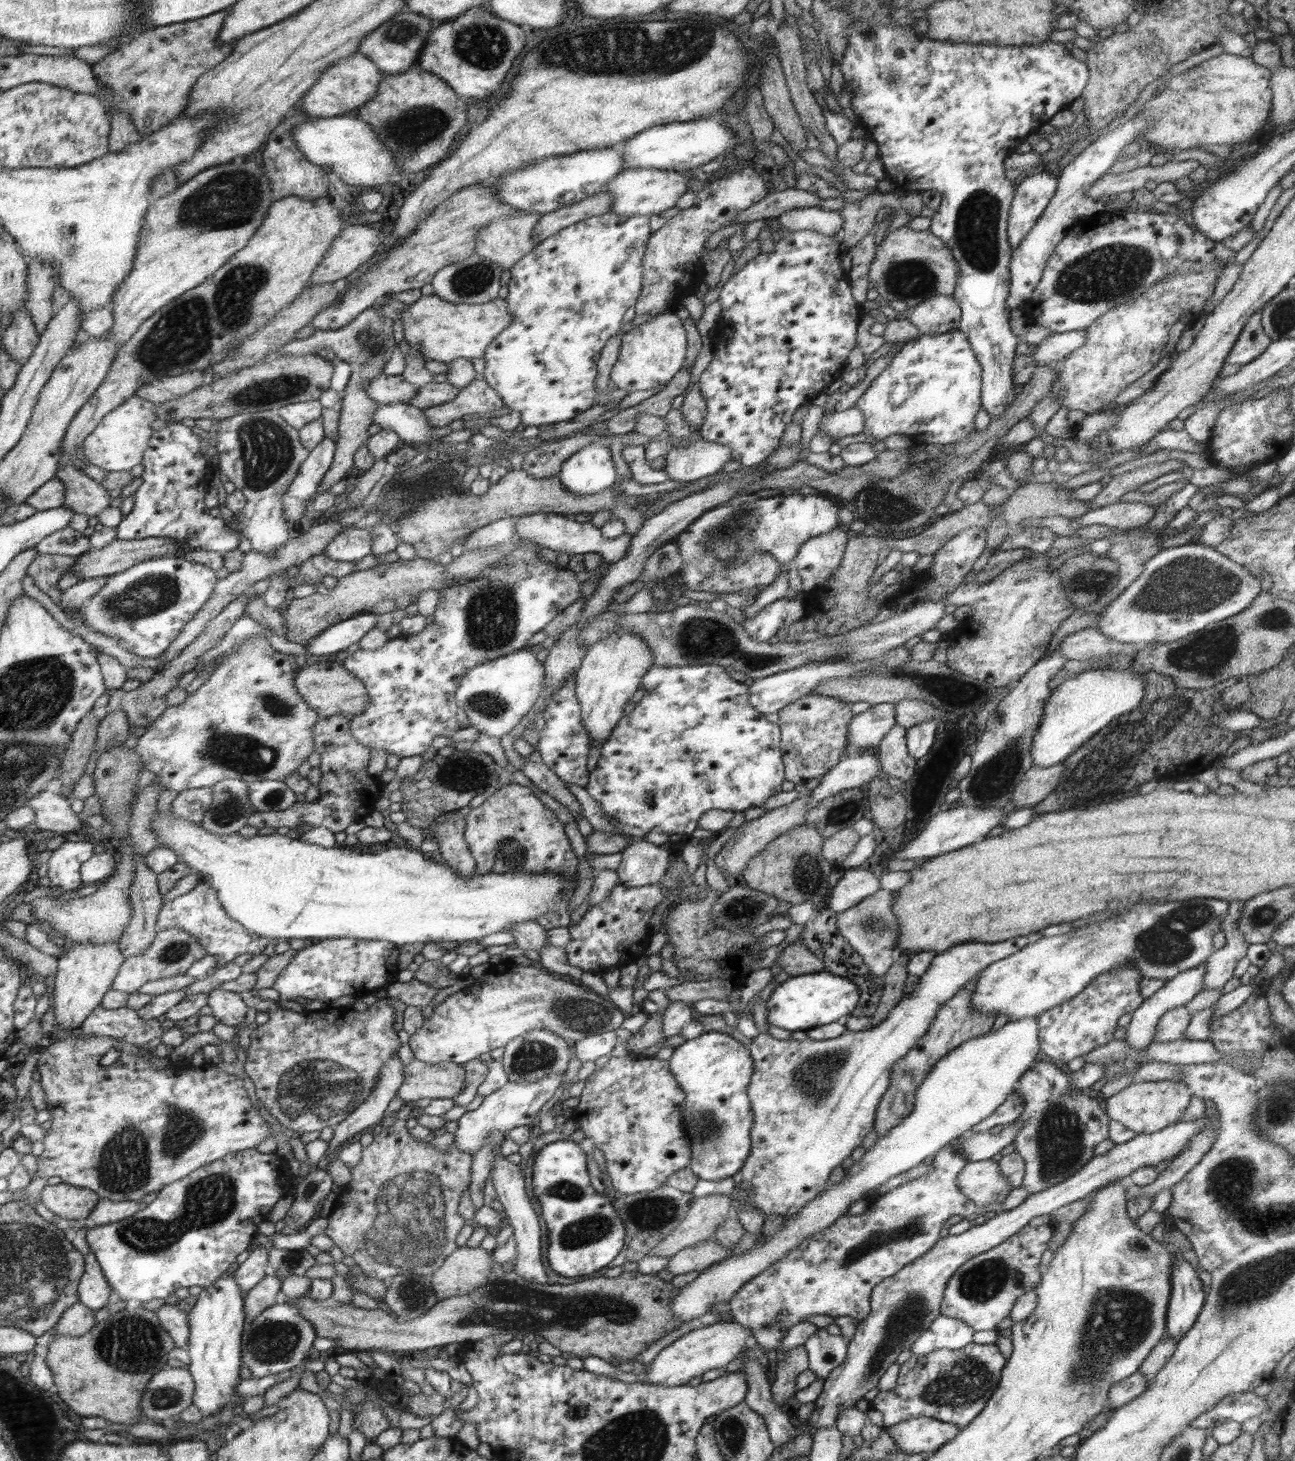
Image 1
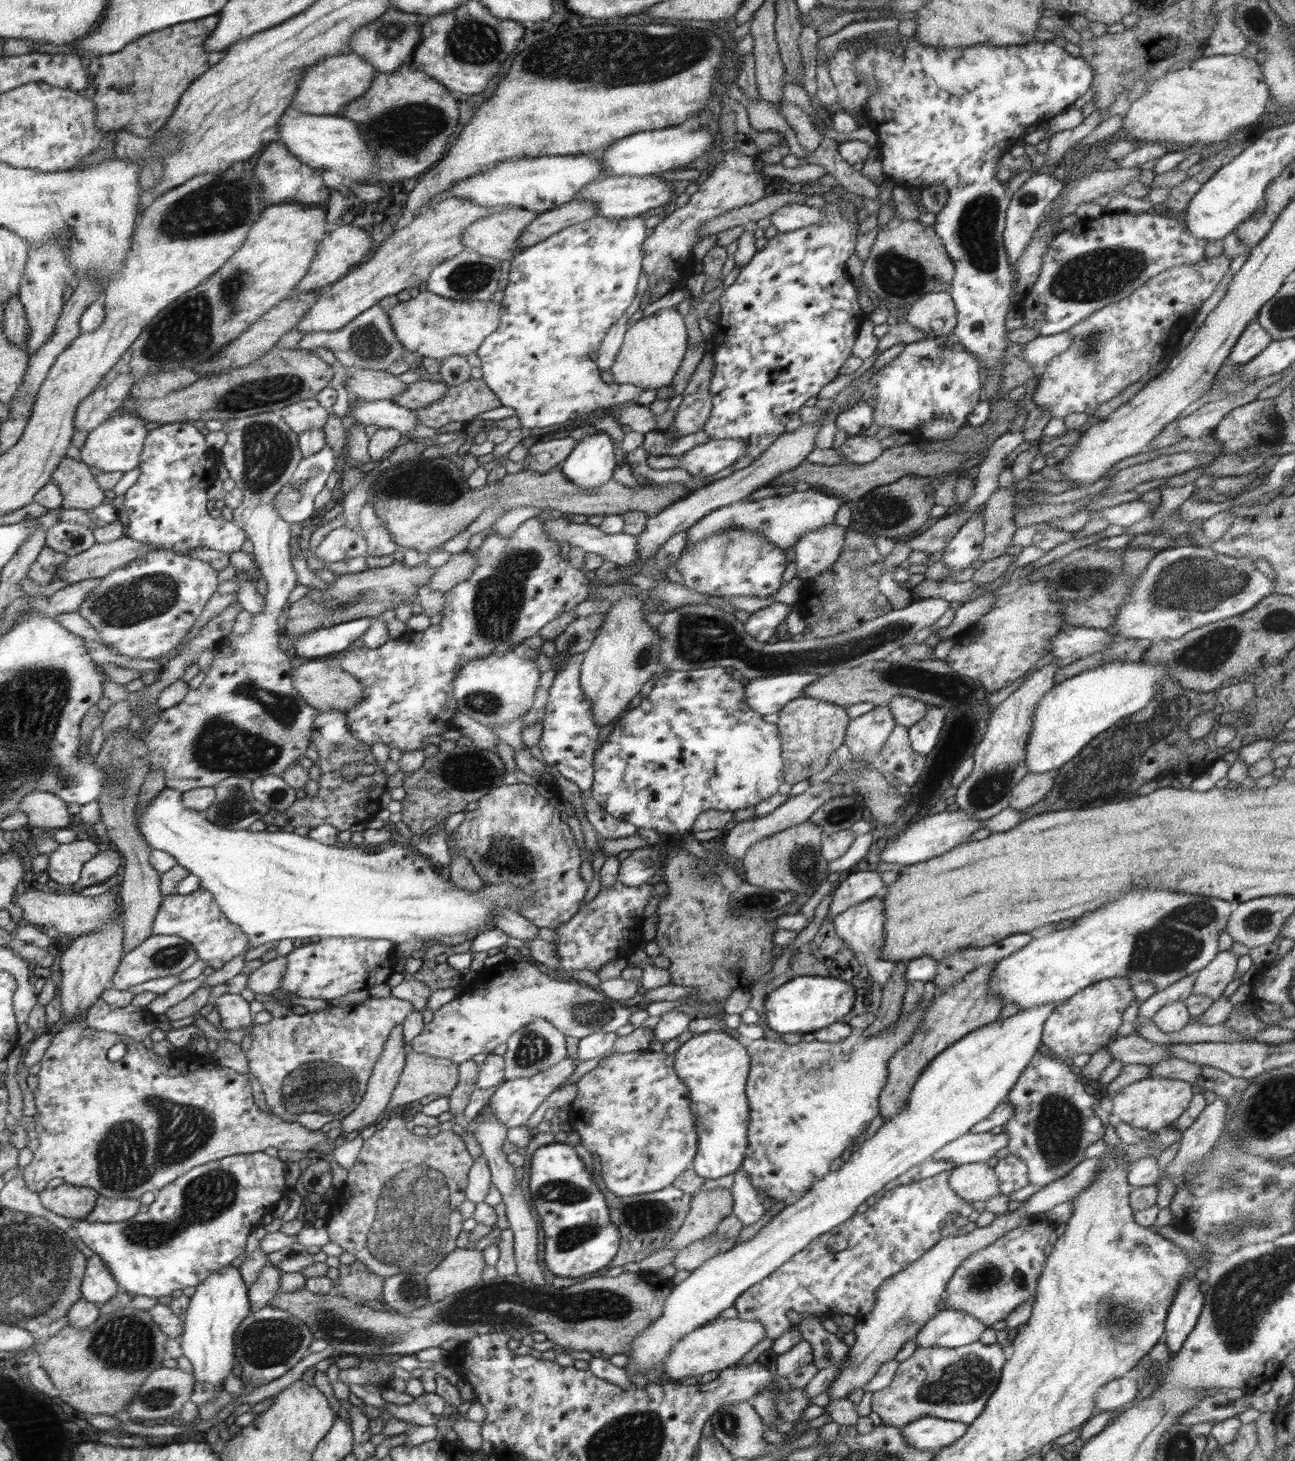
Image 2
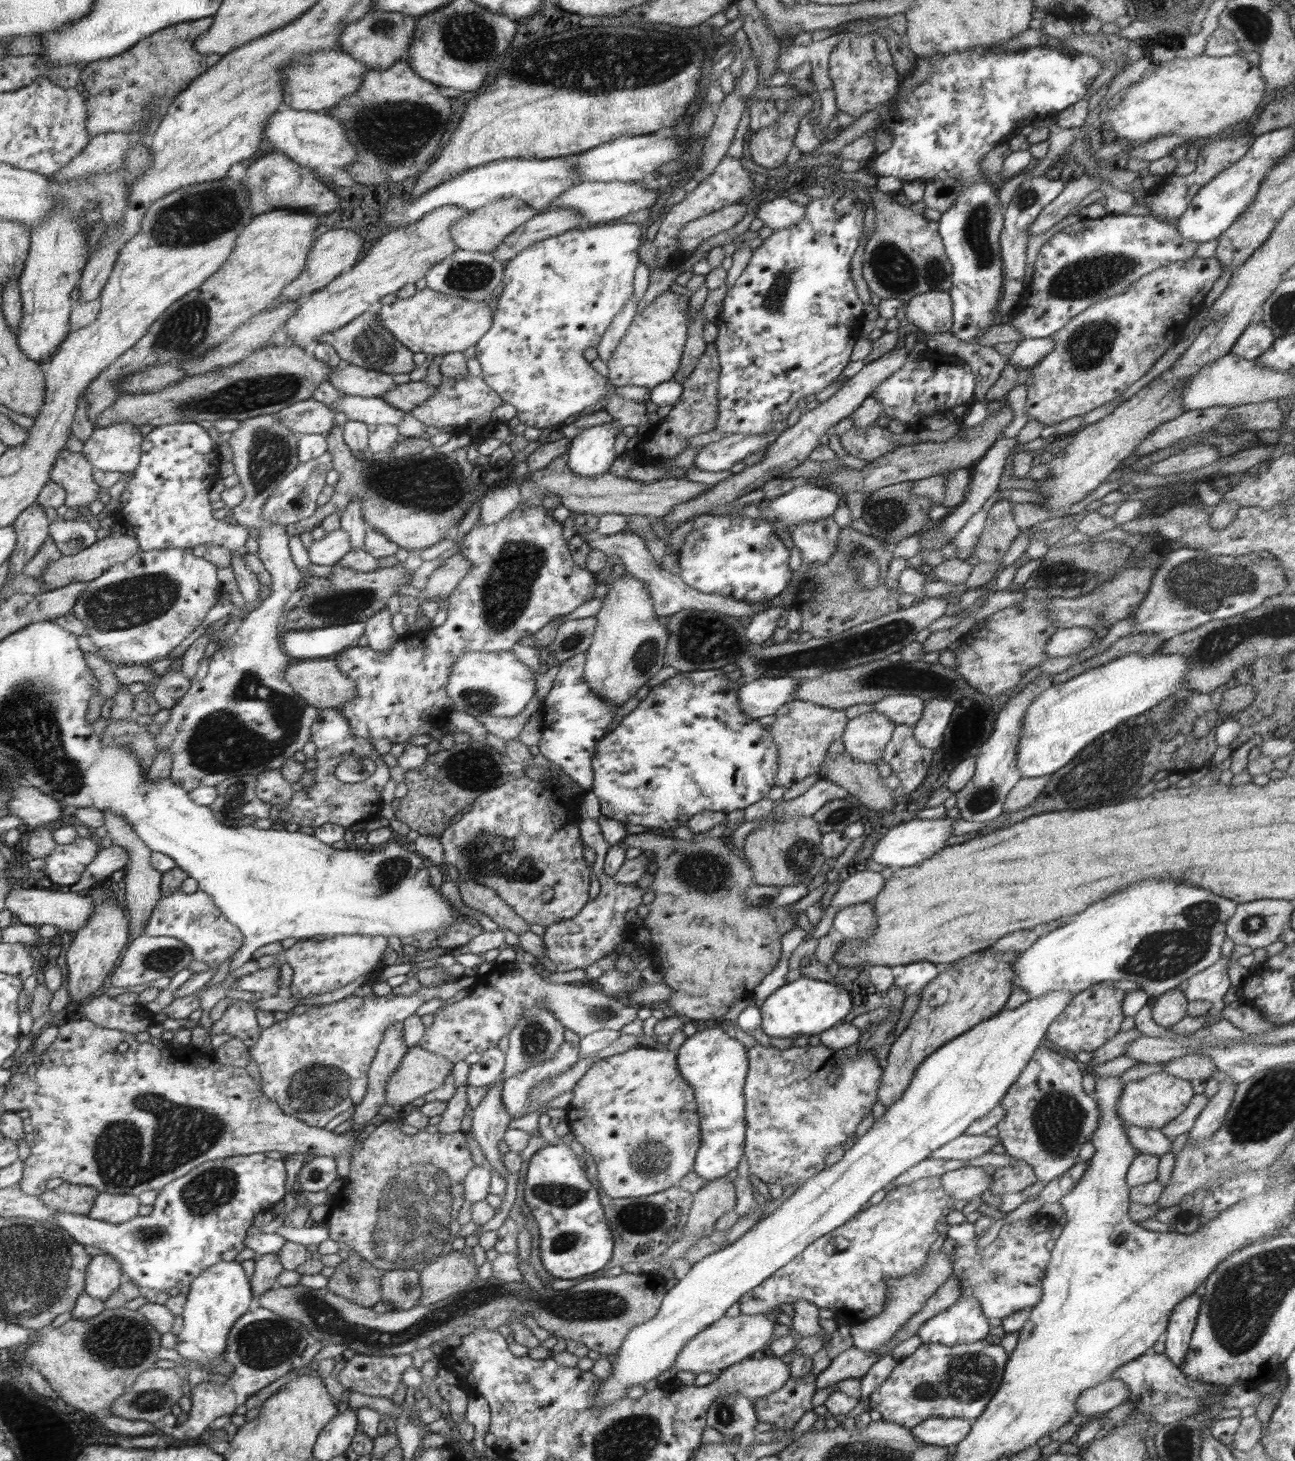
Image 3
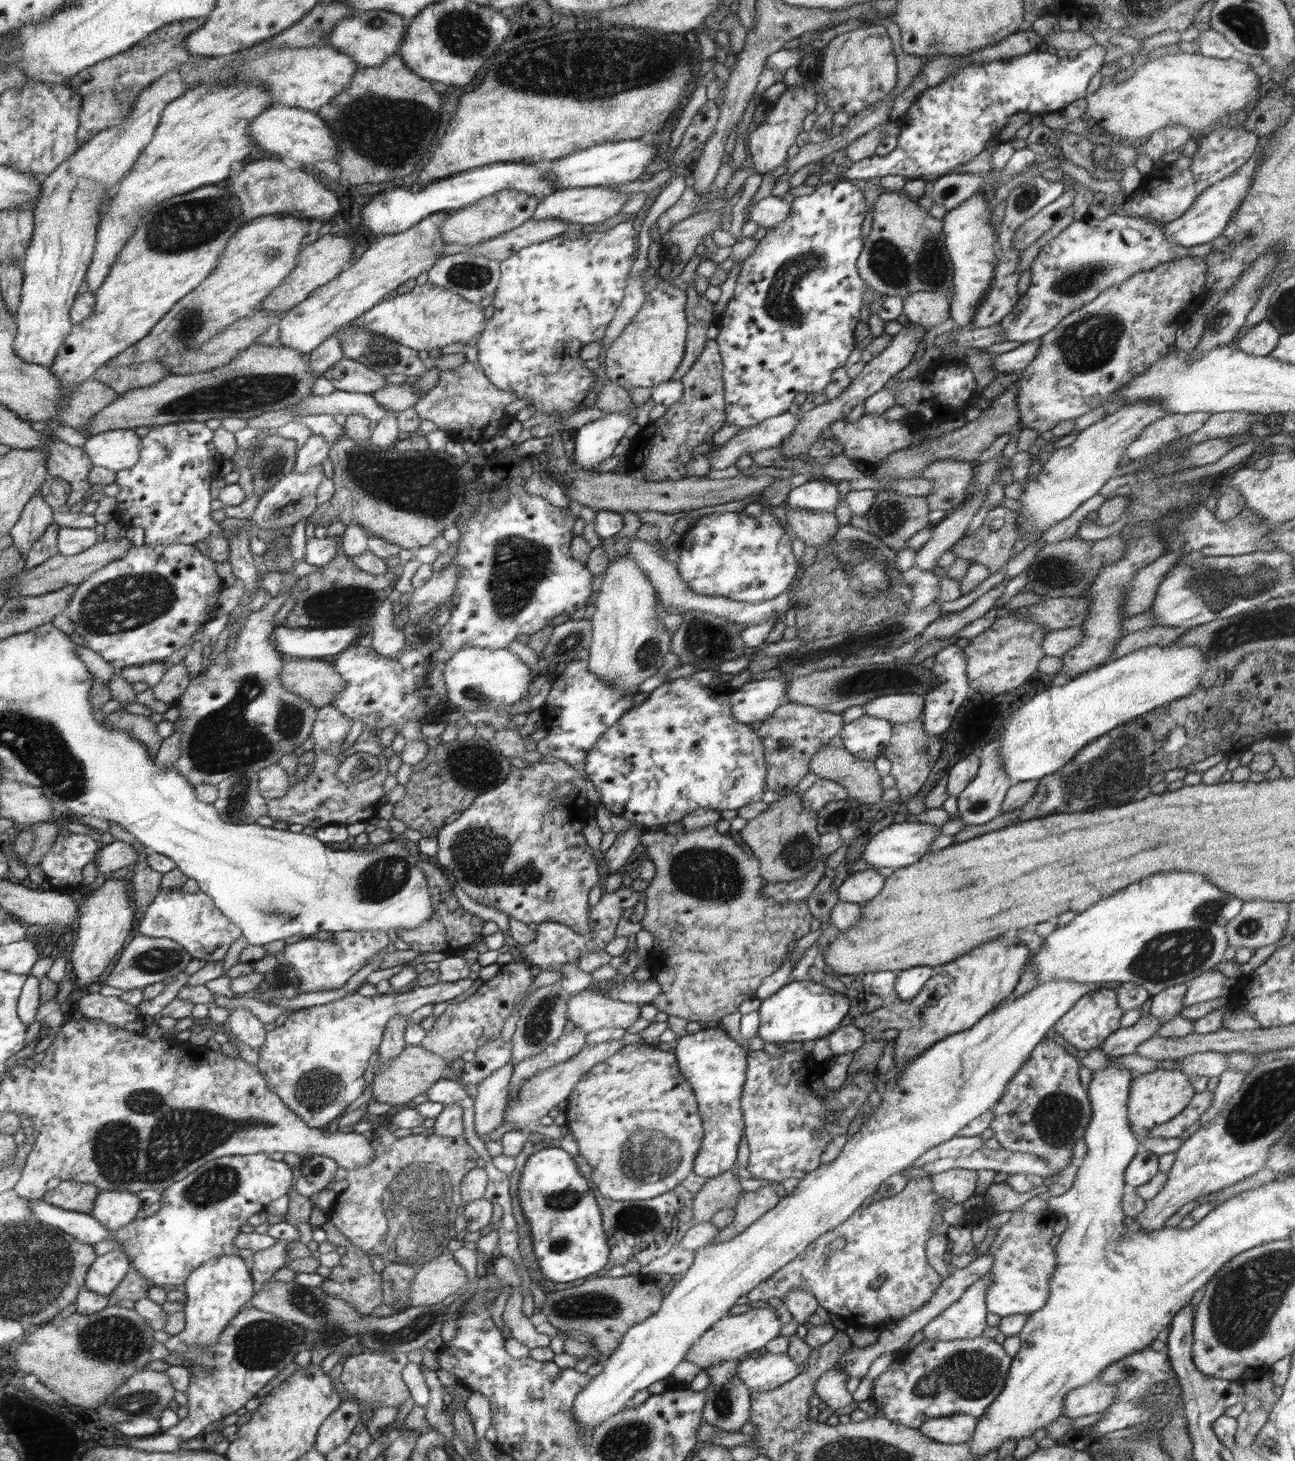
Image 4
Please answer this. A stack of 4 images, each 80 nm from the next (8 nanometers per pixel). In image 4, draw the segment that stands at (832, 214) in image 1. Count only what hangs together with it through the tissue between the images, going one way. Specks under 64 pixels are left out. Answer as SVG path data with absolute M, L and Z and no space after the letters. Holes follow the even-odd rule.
M773 195L761 199L754 205L751 200L747 205L748 208L750 208L750 220L766 229L778 226L791 215L791 204L782 197Z

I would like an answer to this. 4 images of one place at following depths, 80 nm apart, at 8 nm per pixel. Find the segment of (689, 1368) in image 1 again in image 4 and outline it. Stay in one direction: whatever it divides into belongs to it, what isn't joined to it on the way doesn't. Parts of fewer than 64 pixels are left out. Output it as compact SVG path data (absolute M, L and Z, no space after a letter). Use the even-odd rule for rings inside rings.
M759 1307L742 1314L729 1314L714 1323L707 1332L702 1333L702 1336L699 1336L684 1359L693 1362L695 1366L704 1371L709 1366L716 1366L729 1359L742 1358L754 1350L764 1350L771 1340L780 1336L782 1325L776 1311L772 1311L772 1309Z

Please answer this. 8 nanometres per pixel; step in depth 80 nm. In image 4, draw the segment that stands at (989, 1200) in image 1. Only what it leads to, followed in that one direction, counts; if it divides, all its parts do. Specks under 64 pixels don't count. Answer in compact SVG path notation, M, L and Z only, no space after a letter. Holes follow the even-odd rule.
M954 1169L929 1176L933 1190L947 1200L947 1203L962 1204L976 1192L978 1175L976 1171Z

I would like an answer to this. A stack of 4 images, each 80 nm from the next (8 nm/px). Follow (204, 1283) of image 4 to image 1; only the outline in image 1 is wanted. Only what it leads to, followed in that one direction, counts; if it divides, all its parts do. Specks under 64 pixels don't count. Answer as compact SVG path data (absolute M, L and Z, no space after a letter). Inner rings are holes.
M226 1273L226 1276L221 1276L221 1278L218 1279L216 1283L212 1283L212 1286L202 1289L202 1291L197 1295L197 1300L195 1301L194 1306L189 1310L190 1334L189 1343L185 1349L189 1352L190 1364L188 1369L192 1375L193 1381L195 1382L192 1405L196 1406L196 1408L200 1410L203 1417L207 1418L210 1415L220 1413L220 1411L222 1411L224 1408L226 1409L226 1407L230 1407L230 1398L232 1398L232 1394L235 1394L235 1398L238 1396L238 1394L234 1392L234 1386L240 1382L240 1366L242 1366L242 1361L244 1360L243 1339L245 1321L246 1316L244 1293L241 1292L241 1287L240 1284L237 1283L236 1276L228 1275L228 1273Z

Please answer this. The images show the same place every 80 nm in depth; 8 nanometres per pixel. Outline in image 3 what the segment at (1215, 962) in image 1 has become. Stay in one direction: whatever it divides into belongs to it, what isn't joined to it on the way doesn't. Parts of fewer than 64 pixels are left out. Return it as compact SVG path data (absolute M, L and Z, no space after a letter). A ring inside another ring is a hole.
M1220 958L1216 964L1187 980L1188 986L1184 989L1184 993L1188 1001L1204 1000L1212 1003L1208 1020L1203 1027L1210 1027L1222 1018L1222 1011L1226 1006L1223 998L1234 985L1228 974L1228 960Z

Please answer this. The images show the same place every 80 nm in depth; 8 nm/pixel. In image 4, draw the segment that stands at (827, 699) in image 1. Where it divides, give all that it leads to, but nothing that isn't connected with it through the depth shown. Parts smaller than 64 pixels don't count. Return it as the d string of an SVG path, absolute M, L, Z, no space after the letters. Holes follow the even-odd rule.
M787 702L780 705L775 714L770 715L758 728L767 760L767 790L779 794L790 793L792 789L808 774L813 756L835 736L842 733L841 714L823 711L810 705Z

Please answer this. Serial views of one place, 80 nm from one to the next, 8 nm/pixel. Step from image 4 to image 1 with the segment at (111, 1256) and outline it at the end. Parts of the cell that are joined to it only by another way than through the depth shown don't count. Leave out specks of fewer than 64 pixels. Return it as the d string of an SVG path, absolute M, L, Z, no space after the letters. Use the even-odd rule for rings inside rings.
M91 1251L85 1256L85 1275L81 1276L78 1286L79 1302L84 1303L94 1311L106 1308L108 1298L112 1294L112 1285L109 1284L97 1257Z

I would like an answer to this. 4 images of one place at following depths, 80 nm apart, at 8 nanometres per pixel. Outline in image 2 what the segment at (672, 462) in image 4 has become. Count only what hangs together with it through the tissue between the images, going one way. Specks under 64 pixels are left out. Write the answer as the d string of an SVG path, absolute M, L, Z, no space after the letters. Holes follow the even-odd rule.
M712 349L710 353L704 354L681 394L683 400L680 406L675 409L676 418L672 423L672 426L676 429L676 435L670 437L664 431L669 441L675 441L687 434L694 434L703 430L712 410L709 386L713 364Z

